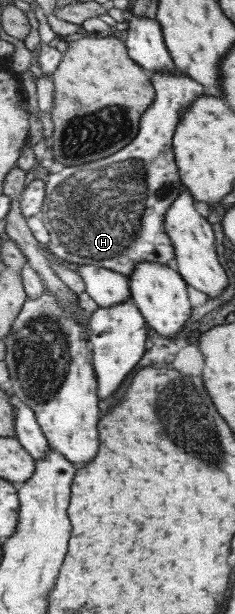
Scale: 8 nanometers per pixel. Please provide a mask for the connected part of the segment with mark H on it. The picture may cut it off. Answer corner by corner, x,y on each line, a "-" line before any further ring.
158,71
150,74
154,89
152,102
140,115
140,124
134,138
110,156
67,167
48,173
44,177
44,201
38,218
48,231
46,250
59,261
78,265
94,265
119,272
126,280
136,263
152,262
174,268
174,248
166,236
164,212
180,196
181,180
173,159
171,138
179,114
204,88
184,73

